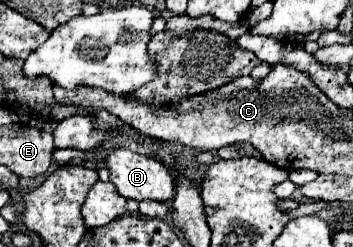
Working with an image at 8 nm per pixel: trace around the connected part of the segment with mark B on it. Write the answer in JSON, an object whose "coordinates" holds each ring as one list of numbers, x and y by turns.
{"coordinates":[[118,146,112,152,108,152,106,166,110,170,110,182,126,198,134,198,138,202,140,200,162,200,162,202,166,200,168,202,174,198,174,178,170,174,170,170,154,158,132,152,126,146]]}

